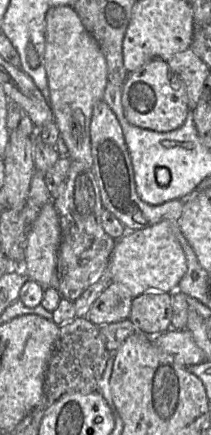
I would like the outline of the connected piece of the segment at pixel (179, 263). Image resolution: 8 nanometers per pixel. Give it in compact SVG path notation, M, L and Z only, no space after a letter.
M162 221L141 230L125 232L115 241L109 268L112 281L124 285L134 298L146 292L170 292L184 276L187 264L170 222Z

